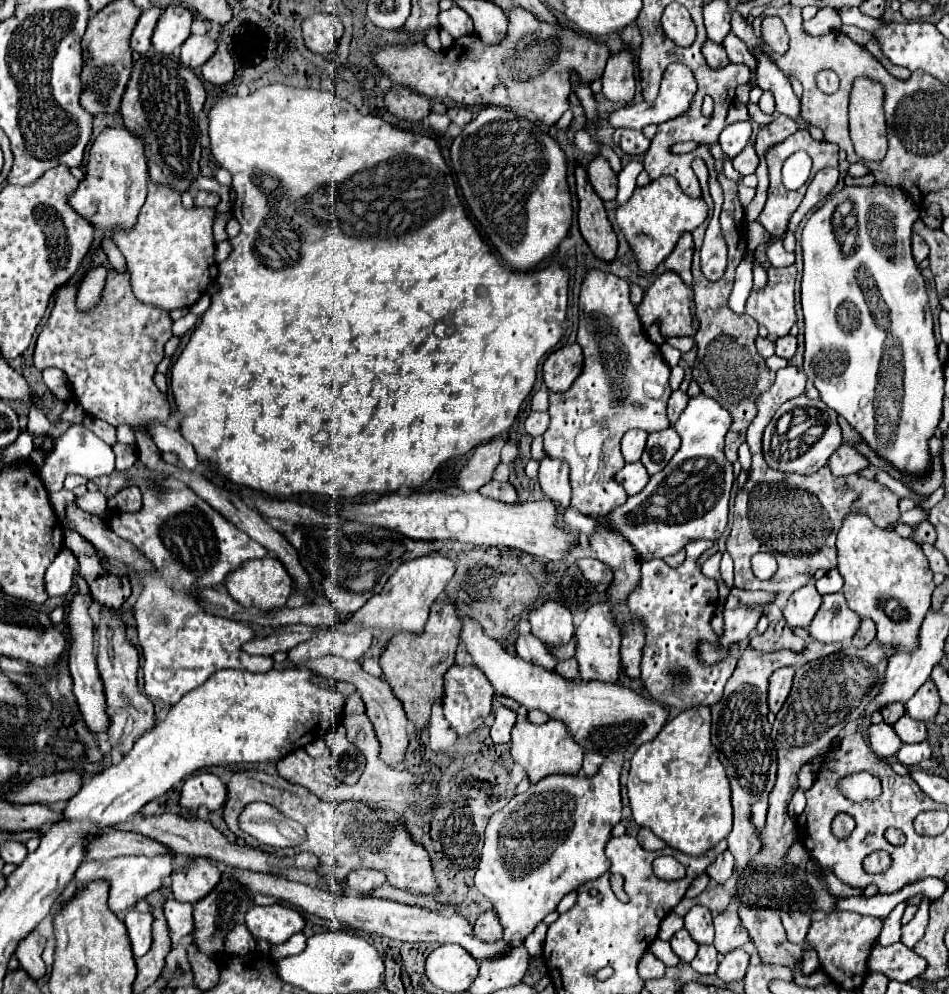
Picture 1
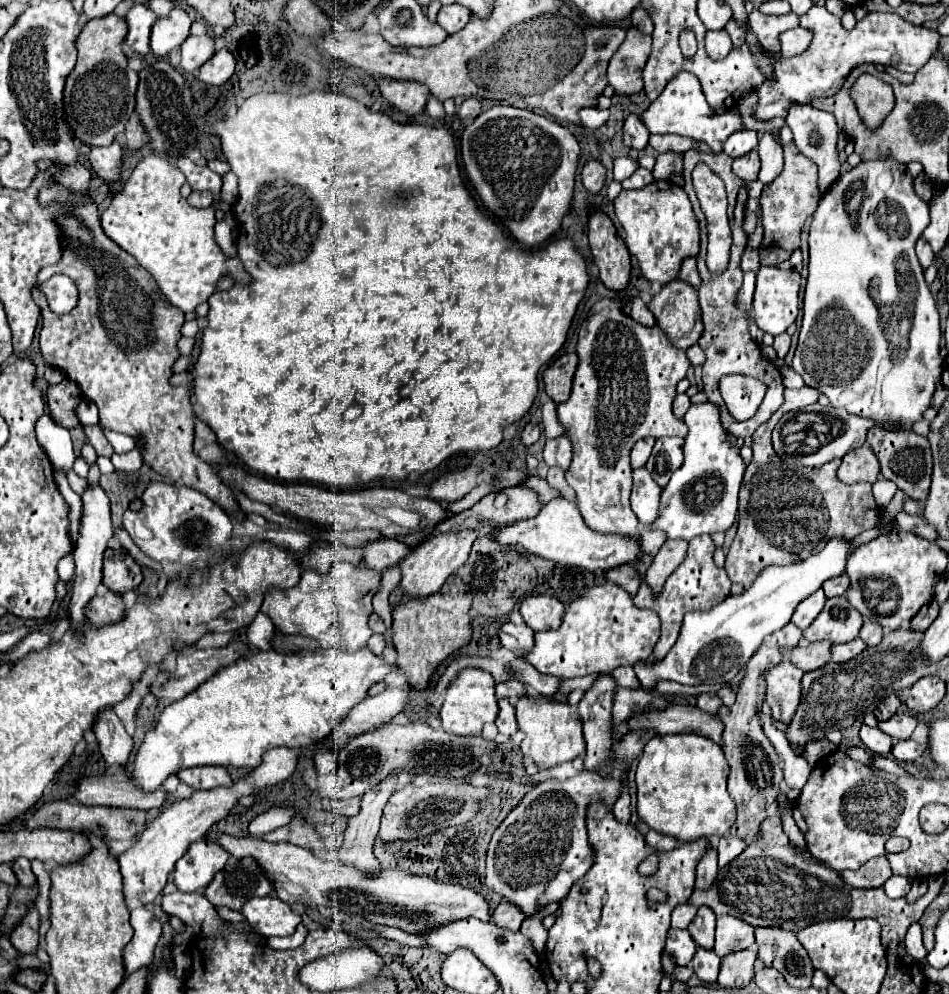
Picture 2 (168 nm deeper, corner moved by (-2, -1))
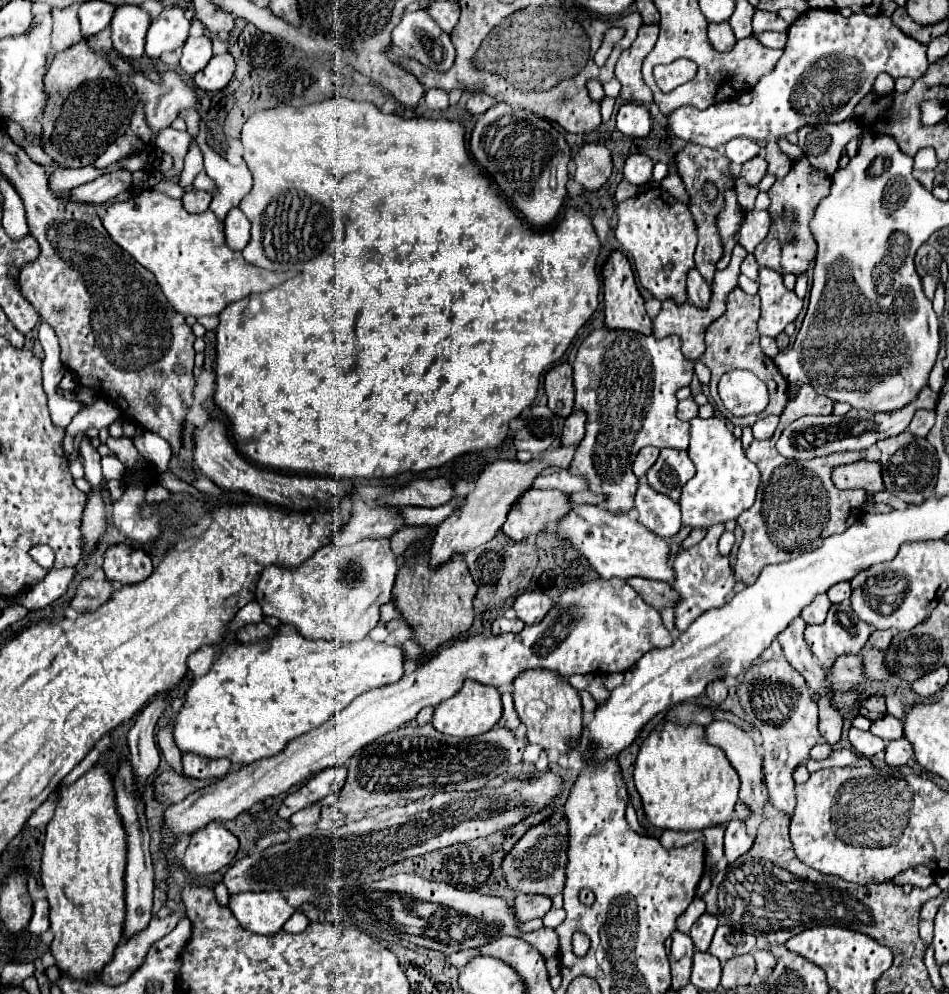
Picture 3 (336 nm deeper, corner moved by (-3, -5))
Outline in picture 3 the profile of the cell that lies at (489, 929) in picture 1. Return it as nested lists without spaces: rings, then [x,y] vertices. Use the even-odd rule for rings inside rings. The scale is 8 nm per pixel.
[[[518,893],[516,897],[516,905],[514,905],[514,913],[518,917],[520,923],[526,923],[530,919],[542,919],[548,909],[552,907],[552,899],[548,895],[526,895],[526,893]]]

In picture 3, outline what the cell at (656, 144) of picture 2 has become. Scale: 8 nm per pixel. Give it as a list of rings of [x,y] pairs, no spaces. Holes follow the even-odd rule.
[[[670,165],[670,175],[660,181],[660,187],[664,187],[664,189],[666,189],[670,195],[674,195],[678,201],[684,201],[684,203],[690,201],[690,195],[688,195],[688,191],[684,189],[684,183],[682,183],[682,179],[680,179],[680,175],[678,175],[676,165]]]

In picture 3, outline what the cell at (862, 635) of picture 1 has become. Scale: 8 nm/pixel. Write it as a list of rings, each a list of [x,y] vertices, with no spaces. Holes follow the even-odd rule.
[[[874,631],[870,635],[870,645],[874,645],[876,649],[886,651],[886,647],[890,647],[892,643],[892,631]]]

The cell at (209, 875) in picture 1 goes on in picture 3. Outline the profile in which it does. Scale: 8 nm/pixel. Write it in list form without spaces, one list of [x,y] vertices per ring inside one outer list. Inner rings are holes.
[[[220,821],[208,823],[202,831],[190,835],[190,845],[182,857],[182,867],[196,875],[216,873],[236,857],[238,847],[238,839]]]

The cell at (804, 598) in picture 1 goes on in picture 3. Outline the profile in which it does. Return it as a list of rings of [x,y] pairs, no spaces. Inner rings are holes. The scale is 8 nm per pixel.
[[[824,593],[818,595],[818,597],[816,597],[816,599],[802,611],[804,621],[806,621],[806,623],[824,623],[830,605],[832,605],[832,603],[828,601],[828,597],[826,597]]]

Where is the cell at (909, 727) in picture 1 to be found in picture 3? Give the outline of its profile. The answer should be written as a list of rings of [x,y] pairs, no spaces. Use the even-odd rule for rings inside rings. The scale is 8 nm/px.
[[[884,715],[882,719],[874,721],[872,727],[870,727],[870,733],[874,733],[876,737],[880,737],[882,741],[892,741],[892,739],[900,739],[904,735],[904,729],[902,729],[902,721],[892,717],[892,715]]]

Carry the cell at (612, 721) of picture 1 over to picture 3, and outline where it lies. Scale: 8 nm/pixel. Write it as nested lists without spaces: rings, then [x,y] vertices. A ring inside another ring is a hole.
[[[714,721],[712,725],[706,727],[706,739],[712,743],[712,745],[718,745],[720,749],[726,751],[726,757],[730,759],[732,767],[738,771],[740,775],[740,801],[750,809],[752,815],[762,815],[764,813],[764,805],[768,803],[768,793],[766,793],[766,787],[764,787],[764,771],[762,771],[762,749],[758,745],[756,749],[756,743],[752,739],[752,735],[740,727],[736,727],[734,723],[730,721]]]

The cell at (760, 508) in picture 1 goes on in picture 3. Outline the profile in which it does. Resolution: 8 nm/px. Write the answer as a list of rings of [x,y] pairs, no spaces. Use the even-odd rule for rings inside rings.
[[[802,385],[796,399],[786,405],[774,437],[768,441],[752,441],[752,445],[746,449],[746,457],[752,463],[756,463],[762,473],[762,483],[756,495],[756,503],[750,509],[742,511],[742,515],[738,515],[736,519],[738,525],[744,529],[744,539],[740,543],[734,565],[734,573],[738,581],[744,581],[746,585],[754,583],[766,565],[790,561],[806,551],[820,547],[826,537],[848,529],[850,515],[852,515],[852,523],[862,515],[860,505],[864,503],[866,493],[860,489],[852,489],[852,491],[836,489],[830,479],[830,471],[834,465],[866,459],[866,451],[834,453],[810,461],[796,461],[796,465],[790,465],[790,461],[780,457],[774,447],[778,435],[798,417],[830,415],[832,409],[834,409],[832,399],[818,395],[810,385]]]

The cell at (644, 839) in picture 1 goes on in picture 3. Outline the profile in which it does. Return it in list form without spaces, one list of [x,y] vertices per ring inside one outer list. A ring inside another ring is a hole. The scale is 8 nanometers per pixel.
[[[664,831],[660,837],[660,843],[666,849],[674,849],[674,847],[684,847],[700,837],[702,837],[702,831]]]

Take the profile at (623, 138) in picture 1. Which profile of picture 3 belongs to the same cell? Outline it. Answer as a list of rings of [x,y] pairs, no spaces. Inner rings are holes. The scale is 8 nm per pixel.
[[[624,103],[616,115],[618,129],[626,135],[646,137],[650,133],[650,113],[640,103]]]

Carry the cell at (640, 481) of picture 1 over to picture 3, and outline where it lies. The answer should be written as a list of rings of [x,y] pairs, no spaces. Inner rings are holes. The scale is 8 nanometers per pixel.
[[[640,485],[636,491],[636,509],[640,511],[640,523],[652,533],[668,539],[682,529],[682,515],[678,503],[666,495],[656,493],[650,485]]]

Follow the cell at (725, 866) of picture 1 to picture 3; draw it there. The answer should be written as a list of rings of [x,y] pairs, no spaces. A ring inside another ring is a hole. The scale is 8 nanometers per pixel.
[[[732,819],[726,827],[726,837],[724,837],[724,853],[728,861],[736,861],[740,855],[744,855],[754,843],[754,837],[748,835],[744,821]]]

